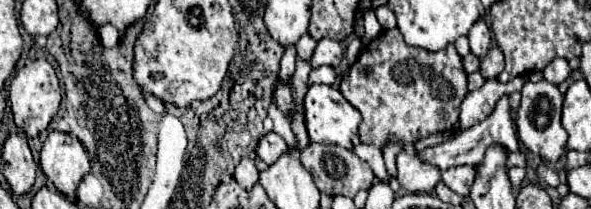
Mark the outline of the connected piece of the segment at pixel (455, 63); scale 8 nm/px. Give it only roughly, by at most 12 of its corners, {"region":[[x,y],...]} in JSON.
{"region":[[383,30],[341,78],[363,144],[411,146],[457,126],[453,44]]}

